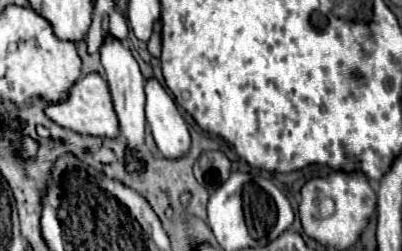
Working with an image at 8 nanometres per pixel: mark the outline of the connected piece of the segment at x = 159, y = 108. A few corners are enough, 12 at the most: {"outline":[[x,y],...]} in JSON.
{"outline":[[149,93],[145,115],[165,159],[181,159],[191,135],[167,93]]}

